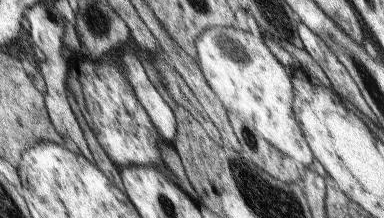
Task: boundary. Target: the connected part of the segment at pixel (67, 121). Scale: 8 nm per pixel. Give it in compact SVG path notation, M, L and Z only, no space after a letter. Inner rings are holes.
M43 61L41 75L47 85L43 99L45 99L45 107L47 107L53 127L57 129L57 133L61 133L63 139L75 141L79 145L79 151L91 161L91 153L81 137L81 129L67 103L67 95L65 95L67 93L67 87L65 87L67 69L59 69L59 61Z

